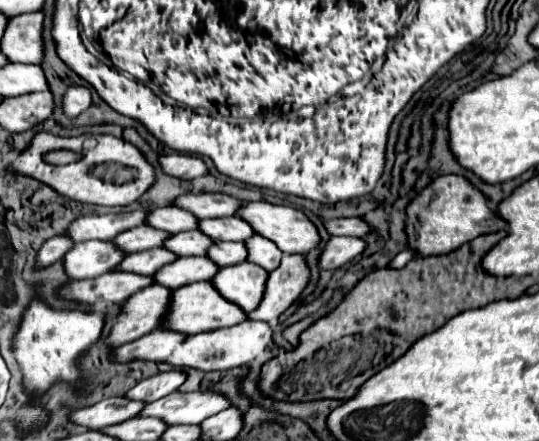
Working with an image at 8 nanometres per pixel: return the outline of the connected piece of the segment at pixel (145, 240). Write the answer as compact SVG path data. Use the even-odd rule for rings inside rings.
M138 226L138 230L126 230L114 238L114 246L120 246L118 250L126 250L126 254L142 252L150 248L158 248L164 244L164 240L170 234L164 230L156 230L150 226Z

